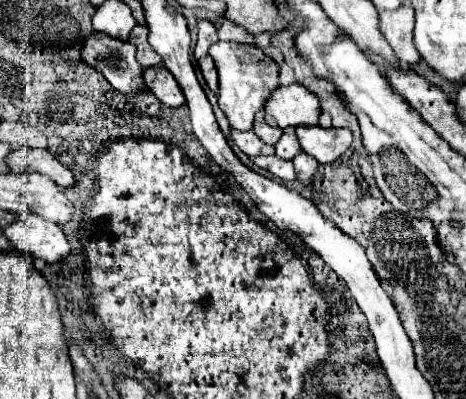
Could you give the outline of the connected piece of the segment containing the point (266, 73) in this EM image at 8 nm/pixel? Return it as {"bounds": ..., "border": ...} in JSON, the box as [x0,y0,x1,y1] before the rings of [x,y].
{"bounds":[210,42,280,130],"border":[[[218,42],[216,46],[210,48],[210,56],[216,64],[220,80],[220,96],[218,96],[220,110],[226,114],[232,128],[250,130],[256,112],[264,108],[270,94],[280,86],[278,62],[266,56],[256,46],[236,44],[236,42]]]}

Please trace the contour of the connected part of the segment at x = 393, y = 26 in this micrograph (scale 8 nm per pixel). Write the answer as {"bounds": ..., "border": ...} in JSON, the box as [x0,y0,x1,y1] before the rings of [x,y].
{"bounds":[380,4,420,68],"border":[[[402,4],[396,10],[380,10],[380,26],[388,44],[396,52],[400,66],[408,68],[420,60],[420,54],[414,46],[414,8],[410,4]]]}

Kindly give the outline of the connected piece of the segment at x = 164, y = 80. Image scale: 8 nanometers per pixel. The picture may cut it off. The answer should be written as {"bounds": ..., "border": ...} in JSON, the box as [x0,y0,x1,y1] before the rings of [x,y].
{"bounds":[144,66,184,108],"border":[[[152,66],[144,70],[144,82],[148,90],[168,108],[178,108],[184,104],[184,94],[178,86],[178,82],[168,74],[164,66]]]}

